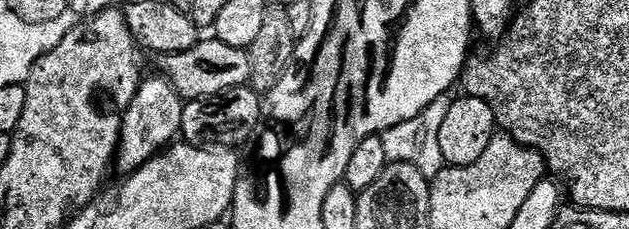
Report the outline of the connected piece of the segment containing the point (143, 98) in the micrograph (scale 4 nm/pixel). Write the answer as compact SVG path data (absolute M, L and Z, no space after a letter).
M154 74L154 77L145 77L137 90L136 98L129 104L128 110L122 116L122 128L119 136L118 151L115 153L115 169L122 176L127 176L140 169L156 156L162 149L169 147L181 133L183 124L183 110L185 100L172 87L170 81L165 77Z

